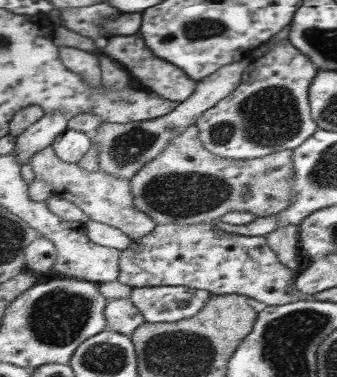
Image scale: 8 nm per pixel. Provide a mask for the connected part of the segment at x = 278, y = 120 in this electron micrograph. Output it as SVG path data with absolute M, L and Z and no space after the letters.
M288 39L275 41L244 69L240 84L195 122L205 150L219 158L257 159L279 150L294 149L316 133L310 118L307 90L317 68Z

